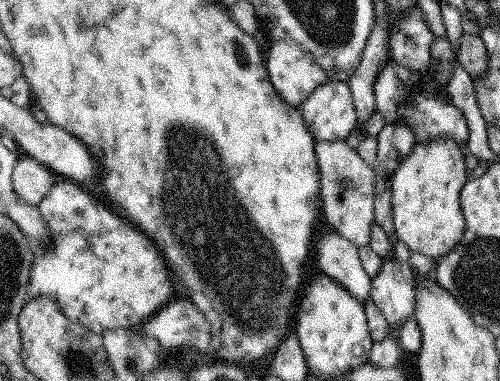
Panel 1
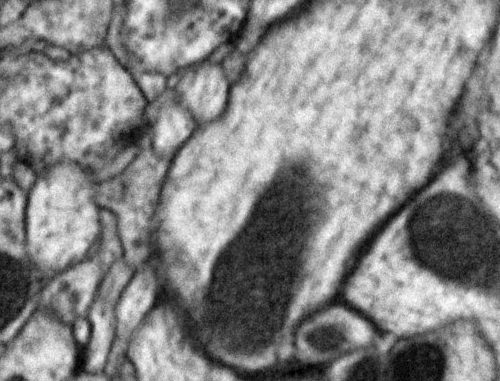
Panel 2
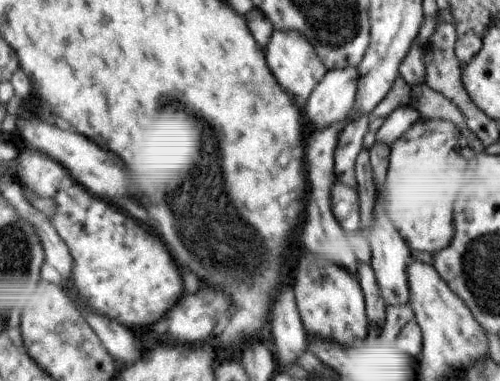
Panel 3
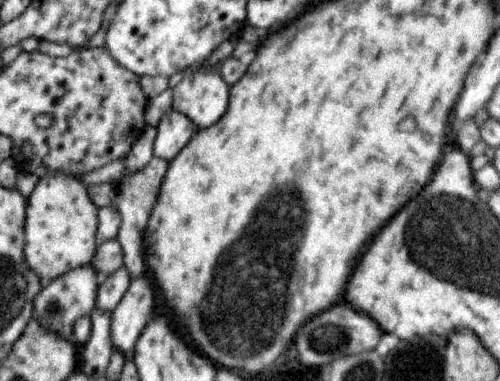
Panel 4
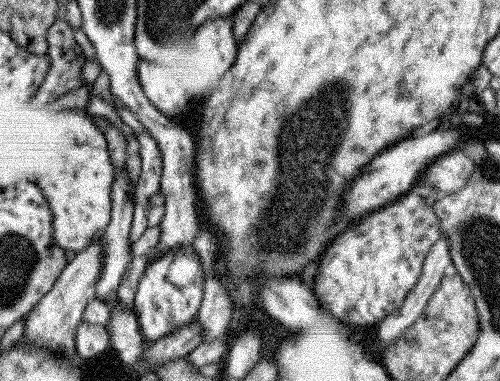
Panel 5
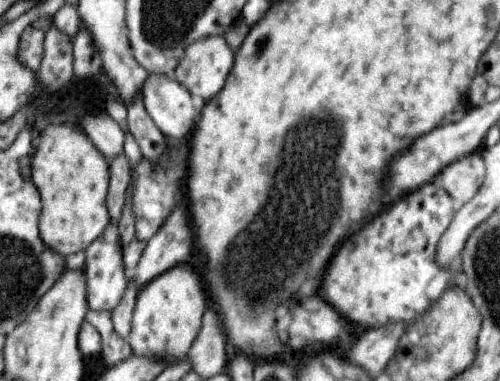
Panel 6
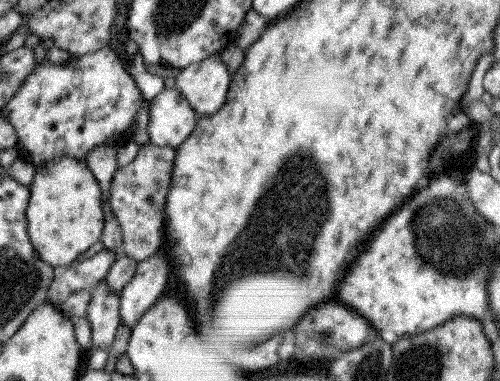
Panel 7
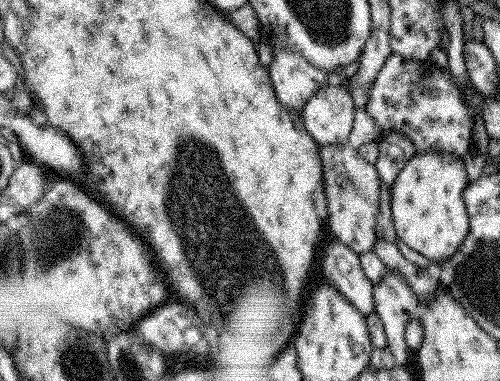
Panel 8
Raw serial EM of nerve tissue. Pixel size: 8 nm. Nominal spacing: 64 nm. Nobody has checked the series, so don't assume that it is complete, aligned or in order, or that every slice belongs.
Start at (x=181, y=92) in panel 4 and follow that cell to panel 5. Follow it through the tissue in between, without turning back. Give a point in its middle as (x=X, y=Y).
(x=212, y=52)

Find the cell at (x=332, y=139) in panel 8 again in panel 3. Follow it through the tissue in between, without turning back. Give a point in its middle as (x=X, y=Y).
(x=330, y=99)

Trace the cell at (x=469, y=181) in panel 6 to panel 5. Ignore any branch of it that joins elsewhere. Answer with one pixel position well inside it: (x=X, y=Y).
(x=447, y=175)

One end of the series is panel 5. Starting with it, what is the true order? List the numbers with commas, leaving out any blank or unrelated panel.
5, 3, 6, 1, 8, 7, 2, 4

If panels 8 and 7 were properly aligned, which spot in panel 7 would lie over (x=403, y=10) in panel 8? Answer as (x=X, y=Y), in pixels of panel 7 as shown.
(x=96, y=10)

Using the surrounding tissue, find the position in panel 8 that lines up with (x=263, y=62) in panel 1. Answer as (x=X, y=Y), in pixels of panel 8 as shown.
(x=263, y=62)

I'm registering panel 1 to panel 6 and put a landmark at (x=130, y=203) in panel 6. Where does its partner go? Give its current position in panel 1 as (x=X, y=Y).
(x=369, y=203)

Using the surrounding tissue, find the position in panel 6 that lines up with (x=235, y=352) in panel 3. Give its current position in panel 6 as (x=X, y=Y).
(x=264, y=352)

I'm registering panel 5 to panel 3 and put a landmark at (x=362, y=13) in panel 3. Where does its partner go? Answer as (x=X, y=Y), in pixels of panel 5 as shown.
(x=137, y=13)

